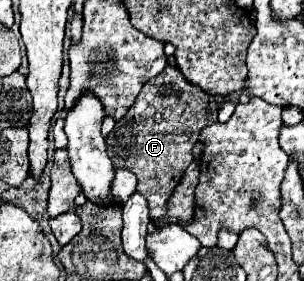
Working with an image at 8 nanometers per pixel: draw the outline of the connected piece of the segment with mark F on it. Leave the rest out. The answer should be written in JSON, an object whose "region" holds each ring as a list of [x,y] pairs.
{"region":[[[166,66],[162,74],[154,76],[142,86],[134,106],[116,122],[114,130],[106,136],[106,150],[114,168],[126,168],[138,178],[138,188],[150,206],[150,216],[160,218],[166,214],[166,200],[182,178],[184,170],[194,162],[194,146],[198,132],[218,120],[216,96],[198,90],[188,82],[176,66]]]}

